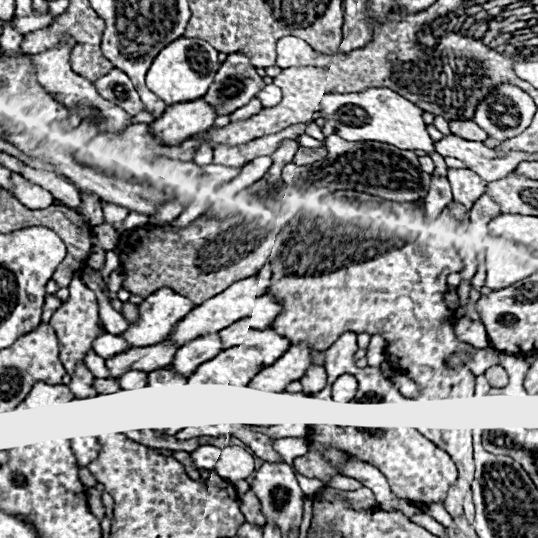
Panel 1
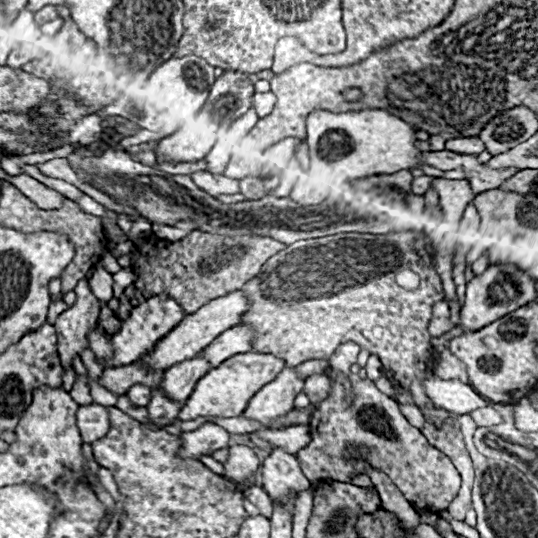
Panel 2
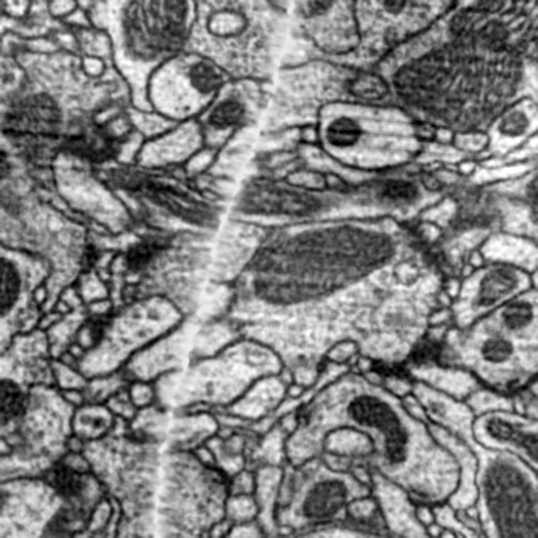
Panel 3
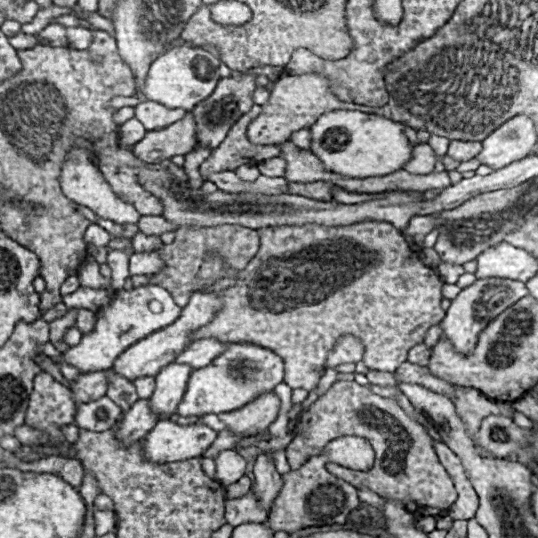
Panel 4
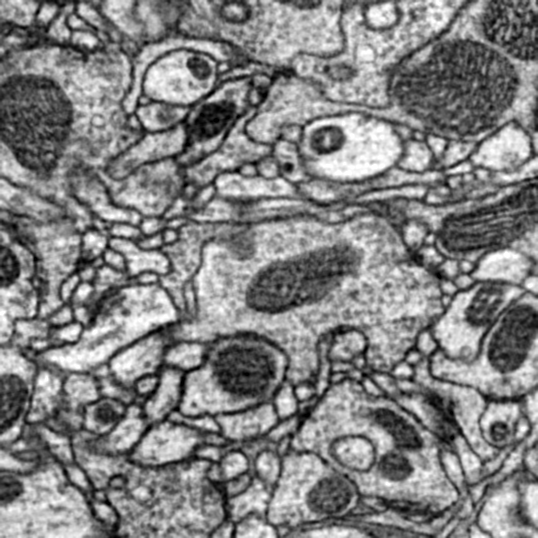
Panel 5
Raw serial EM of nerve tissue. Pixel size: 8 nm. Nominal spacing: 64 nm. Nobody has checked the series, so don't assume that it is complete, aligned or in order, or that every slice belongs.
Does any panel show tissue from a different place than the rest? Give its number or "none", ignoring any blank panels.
none

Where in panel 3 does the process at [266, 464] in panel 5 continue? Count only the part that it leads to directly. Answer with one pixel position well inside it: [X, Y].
[268, 479]

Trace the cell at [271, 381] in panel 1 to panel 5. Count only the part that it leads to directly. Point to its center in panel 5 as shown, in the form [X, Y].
[252, 424]

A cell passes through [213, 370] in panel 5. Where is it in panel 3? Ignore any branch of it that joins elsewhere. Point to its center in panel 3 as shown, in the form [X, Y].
[221, 382]

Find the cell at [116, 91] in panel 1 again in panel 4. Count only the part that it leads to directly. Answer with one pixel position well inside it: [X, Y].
[154, 117]

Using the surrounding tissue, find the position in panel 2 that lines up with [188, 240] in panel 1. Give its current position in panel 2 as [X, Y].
[188, 244]

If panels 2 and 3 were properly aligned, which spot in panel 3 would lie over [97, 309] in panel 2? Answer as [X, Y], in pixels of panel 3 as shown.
[90, 315]

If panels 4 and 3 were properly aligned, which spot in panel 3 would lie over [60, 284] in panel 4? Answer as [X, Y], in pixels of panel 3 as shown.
[58, 292]

